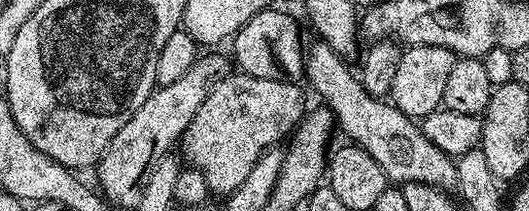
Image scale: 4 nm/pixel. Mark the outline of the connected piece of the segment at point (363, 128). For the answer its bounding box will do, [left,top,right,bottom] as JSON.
[305,40,457,191]

